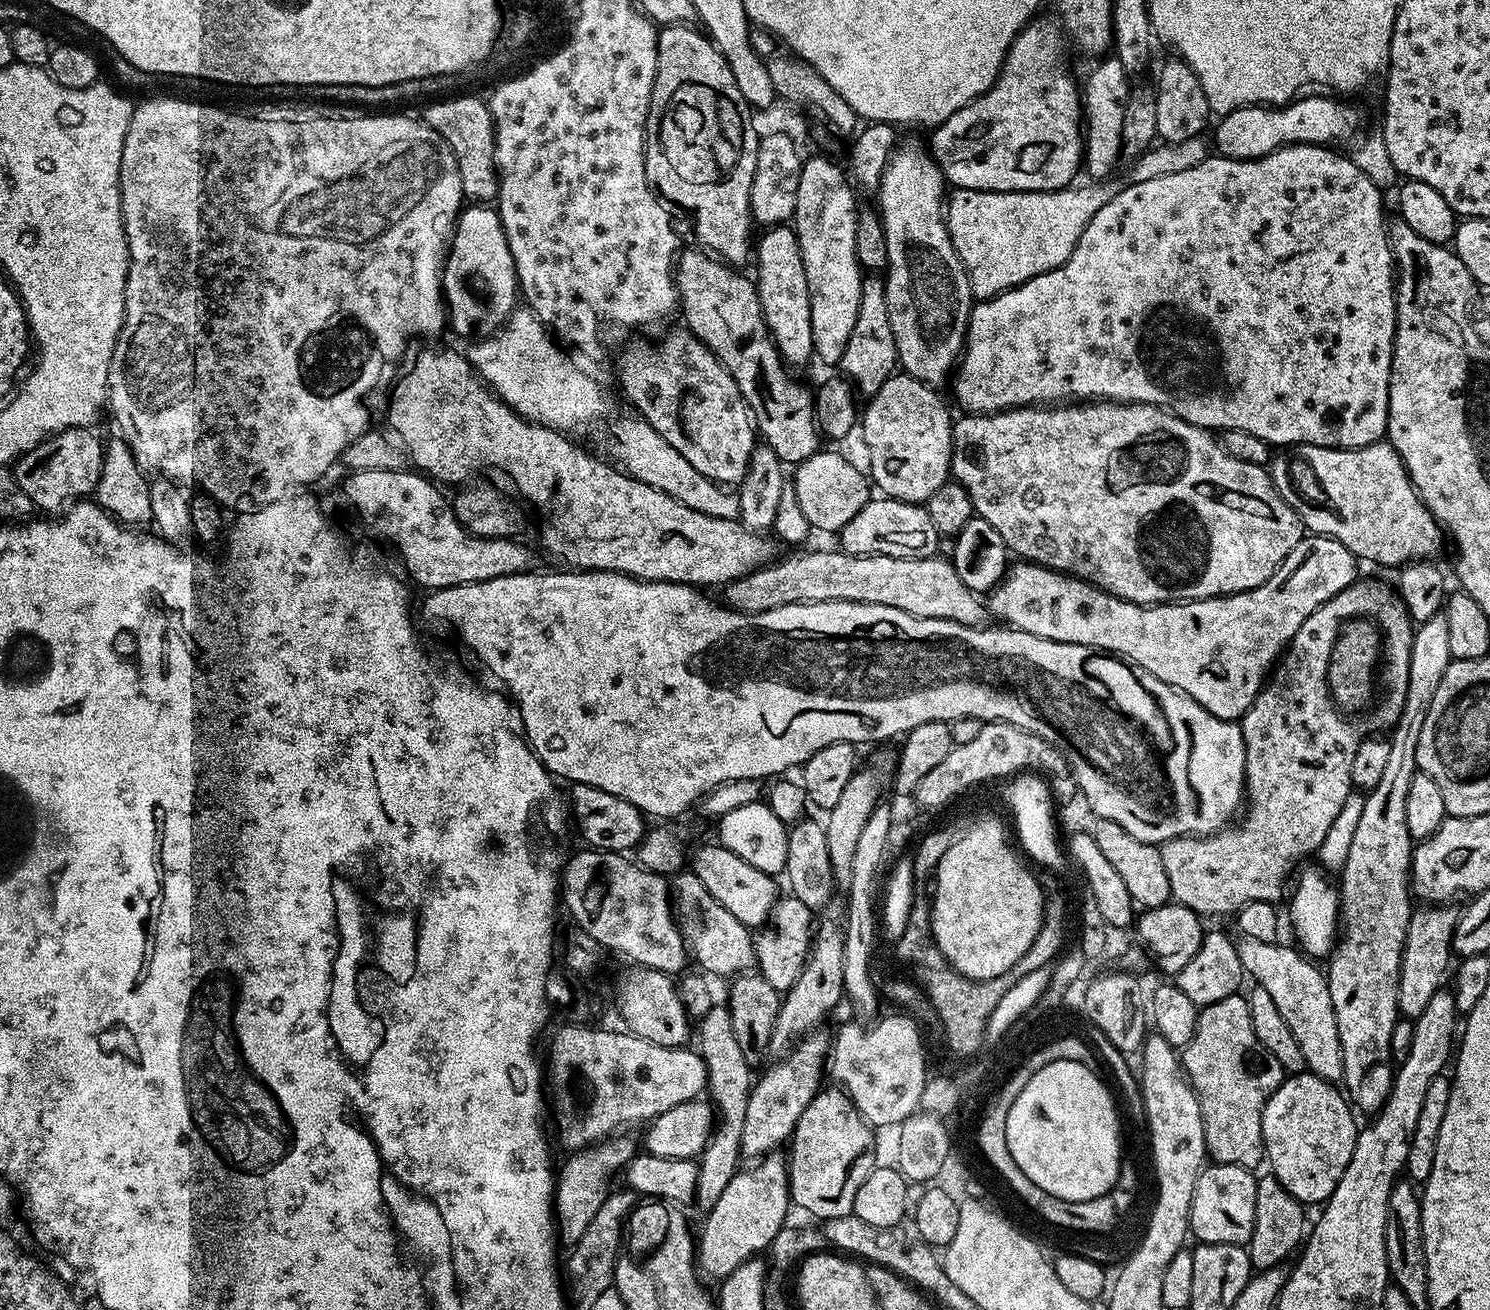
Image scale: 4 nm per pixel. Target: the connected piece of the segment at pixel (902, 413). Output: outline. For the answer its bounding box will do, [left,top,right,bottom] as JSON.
[862,374,954,505]

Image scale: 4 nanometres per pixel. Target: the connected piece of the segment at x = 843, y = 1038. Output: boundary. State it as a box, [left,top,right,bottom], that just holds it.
[826,1014,930,1129]

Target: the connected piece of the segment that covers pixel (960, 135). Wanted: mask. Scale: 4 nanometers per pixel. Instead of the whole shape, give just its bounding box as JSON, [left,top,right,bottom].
[930,18,1086,190]

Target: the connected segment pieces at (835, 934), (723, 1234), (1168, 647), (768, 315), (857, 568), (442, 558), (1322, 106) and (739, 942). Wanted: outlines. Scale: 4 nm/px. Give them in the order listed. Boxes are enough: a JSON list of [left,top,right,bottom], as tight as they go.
[[771,920,844,1053],[697,1152,792,1279],[994,534,1358,722],[754,226,814,365],[723,550,984,626],[344,469,533,588],[1215,95,1360,160],[674,870,756,978]]

